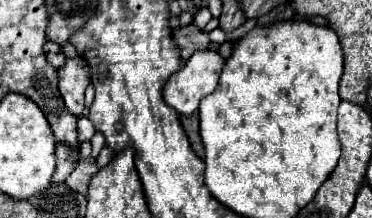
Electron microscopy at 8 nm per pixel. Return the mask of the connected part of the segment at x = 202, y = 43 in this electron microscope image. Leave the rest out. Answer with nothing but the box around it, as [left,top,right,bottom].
[172,23,210,61]

